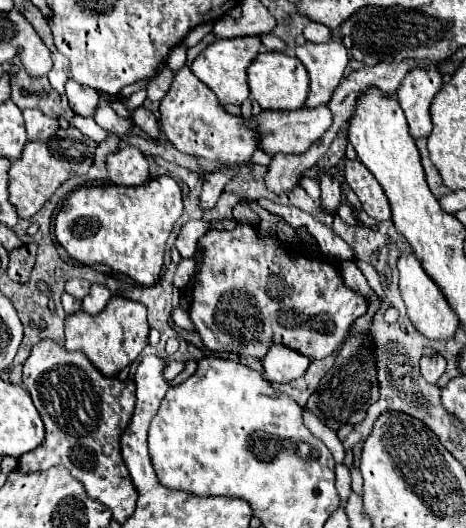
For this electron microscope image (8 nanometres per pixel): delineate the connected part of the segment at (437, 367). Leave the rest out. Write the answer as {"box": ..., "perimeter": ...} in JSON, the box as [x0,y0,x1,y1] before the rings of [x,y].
{"box":[421,355,445,383],"perimeter":[[[433,355],[433,357],[421,357],[421,375],[429,383],[437,383],[437,379],[445,371],[445,359],[443,355]]]}

